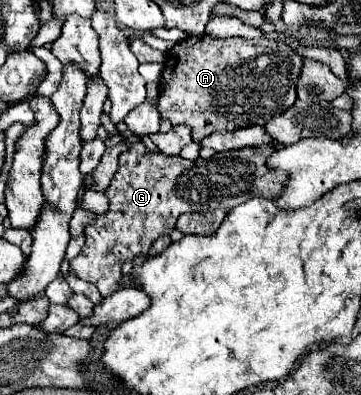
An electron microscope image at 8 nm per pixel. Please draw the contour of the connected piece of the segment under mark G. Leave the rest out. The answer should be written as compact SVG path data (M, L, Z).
M132 142L130 148L120 154L120 168L106 190L110 206L84 228L86 244L82 252L70 260L70 270L78 278L94 284L102 298L110 296L118 290L120 270L128 254L148 254L158 236L166 236L174 230L180 214L214 208L232 210L248 198L276 196L278 188L282 188L282 176L274 176L266 168L266 156L272 152L276 152L276 146L242 148L214 154L210 160L198 158L190 162L180 156L152 154L142 142Z

